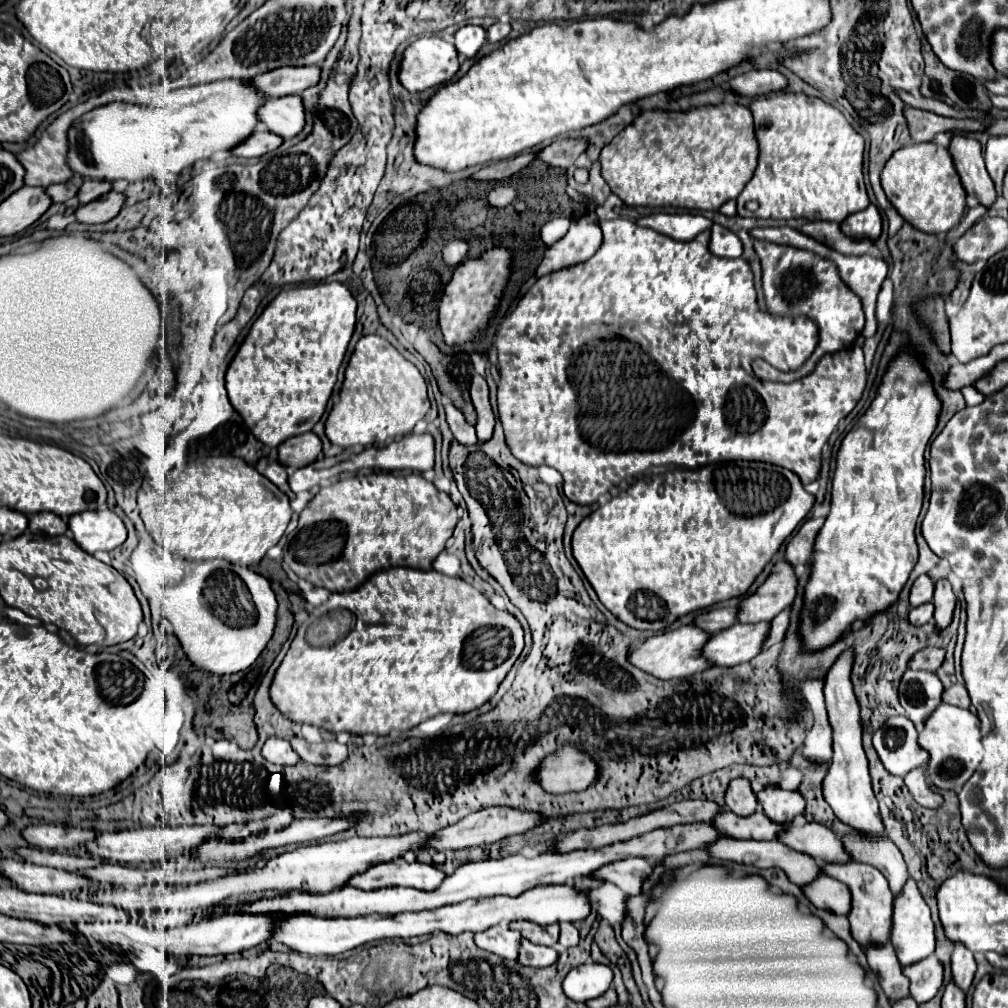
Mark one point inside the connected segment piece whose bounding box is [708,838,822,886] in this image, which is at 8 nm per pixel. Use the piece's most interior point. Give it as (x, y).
(801, 869)

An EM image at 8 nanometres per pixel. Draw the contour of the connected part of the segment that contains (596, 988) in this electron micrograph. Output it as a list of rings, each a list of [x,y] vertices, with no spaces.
[[[586,962],[572,968],[564,980],[564,994],[574,1002],[586,1002],[602,996],[612,982],[612,970],[606,964]]]

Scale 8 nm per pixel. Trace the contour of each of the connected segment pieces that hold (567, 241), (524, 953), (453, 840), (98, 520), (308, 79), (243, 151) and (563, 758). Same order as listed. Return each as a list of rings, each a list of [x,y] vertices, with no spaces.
[[[586,218],[574,220],[570,224],[568,234],[546,250],[544,260],[536,270],[536,277],[540,278],[562,266],[572,266],[592,258],[600,248],[600,244],[602,244],[602,232],[596,224],[588,222]]]
[[[522,940],[520,946],[520,964],[524,966],[534,966],[534,968],[542,968],[542,966],[550,966],[558,960],[558,950],[548,948],[548,946],[536,946],[528,940]]]
[[[484,808],[480,812],[474,812],[466,818],[462,818],[460,822],[446,826],[440,832],[432,834],[422,848],[412,850],[412,856],[418,854],[418,852],[426,852],[426,850],[442,852],[442,850],[460,850],[460,848],[472,848],[472,846],[482,846],[482,844],[494,844],[494,842],[500,842],[506,836],[522,834],[528,828],[534,828],[536,824],[540,824],[540,822],[542,822],[542,818],[536,816],[536,814],[530,814],[530,812],[520,812],[520,810],[514,810],[514,808]]]
[[[112,510],[80,512],[70,516],[68,528],[74,534],[74,542],[88,554],[96,550],[114,550],[126,540],[126,526]]]
[[[276,68],[272,72],[264,72],[256,78],[250,78],[250,86],[256,88],[258,94],[266,98],[276,96],[294,96],[306,90],[308,86],[314,86],[320,78],[320,68]]]
[[[256,128],[246,140],[236,144],[230,152],[232,156],[238,156],[238,158],[256,158],[276,150],[280,144],[282,140],[272,136],[272,132],[268,132],[266,128]]]
[[[566,744],[564,752],[548,756],[538,768],[538,780],[542,788],[550,794],[564,794],[588,788],[596,778],[598,766],[580,752],[574,744]]]

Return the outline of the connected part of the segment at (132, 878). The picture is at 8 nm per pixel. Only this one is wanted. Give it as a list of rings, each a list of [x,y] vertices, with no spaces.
[[[102,862],[96,868],[88,870],[76,870],[78,876],[86,876],[94,882],[102,884],[112,884],[112,886],[142,886],[148,880],[152,880],[154,870],[138,870],[132,866],[120,866],[120,864],[110,864]]]

